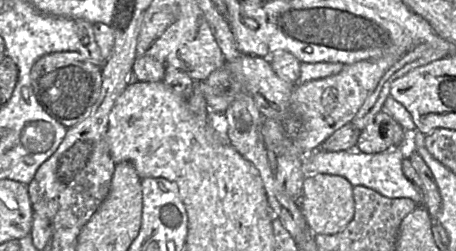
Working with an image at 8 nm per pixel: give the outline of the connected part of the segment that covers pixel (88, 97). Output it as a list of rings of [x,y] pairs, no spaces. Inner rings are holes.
[[[78,51],[43,55],[32,66],[34,94],[47,114],[67,129],[83,121],[97,101],[102,86],[102,66],[94,64]]]

